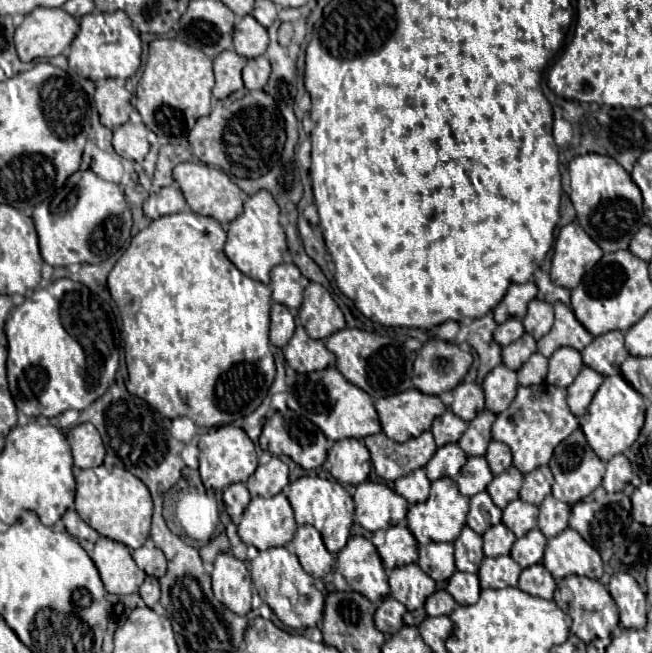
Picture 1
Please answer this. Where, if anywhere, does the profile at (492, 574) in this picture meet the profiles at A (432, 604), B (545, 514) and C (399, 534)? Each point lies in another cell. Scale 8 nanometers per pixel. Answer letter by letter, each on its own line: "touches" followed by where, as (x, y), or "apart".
A: apart
B: apart
C: apart

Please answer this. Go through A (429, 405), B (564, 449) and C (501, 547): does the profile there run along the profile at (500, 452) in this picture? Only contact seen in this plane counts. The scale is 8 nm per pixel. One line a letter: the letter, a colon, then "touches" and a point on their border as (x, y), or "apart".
A: apart
B: apart
C: apart

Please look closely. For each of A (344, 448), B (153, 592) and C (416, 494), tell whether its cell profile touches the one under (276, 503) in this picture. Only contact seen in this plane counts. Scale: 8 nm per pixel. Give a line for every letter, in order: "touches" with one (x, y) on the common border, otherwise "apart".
A: apart
B: apart
C: apart

